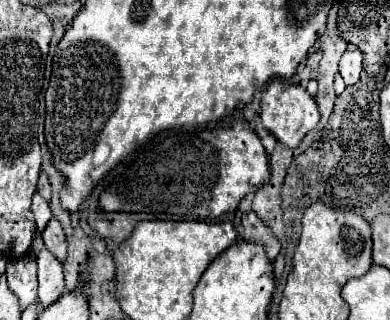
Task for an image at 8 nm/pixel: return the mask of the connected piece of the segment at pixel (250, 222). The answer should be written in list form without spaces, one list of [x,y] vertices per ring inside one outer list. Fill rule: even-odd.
[[[250,210],[246,214],[242,214],[242,238],[244,240],[254,240],[254,242],[260,242],[266,246],[266,254],[270,260],[274,260],[280,252],[280,240],[274,236],[274,232],[264,226],[264,222]]]

